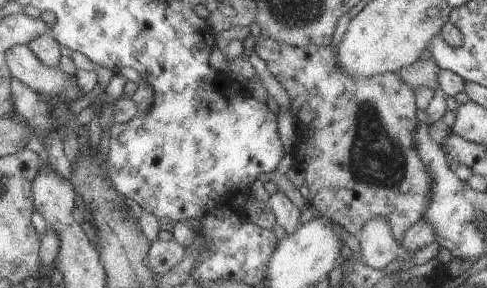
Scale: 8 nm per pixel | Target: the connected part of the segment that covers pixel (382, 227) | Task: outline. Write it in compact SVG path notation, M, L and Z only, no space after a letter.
M373 217L373 219L369 219L361 227L360 233L357 235L357 240L359 242L359 248L356 250L356 254L361 263L371 269L382 270L390 262L399 257L401 248L395 243L395 239L391 235L391 229L389 229L389 223L387 223L386 217Z

